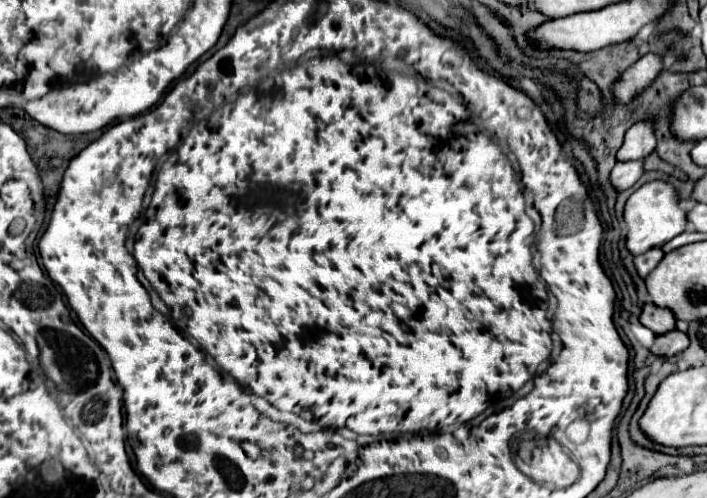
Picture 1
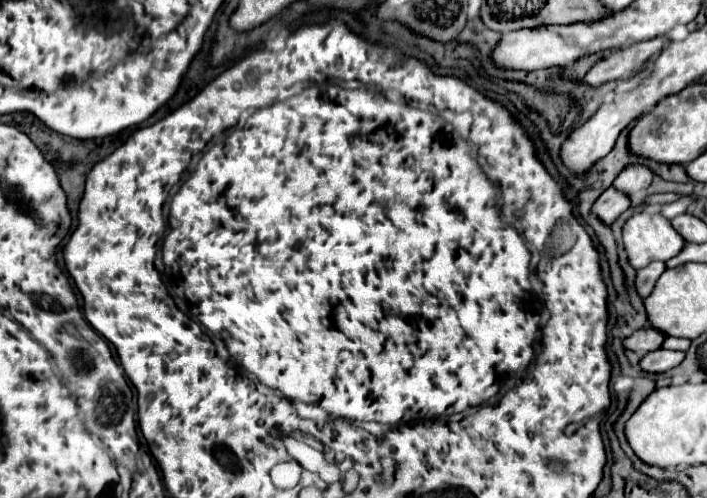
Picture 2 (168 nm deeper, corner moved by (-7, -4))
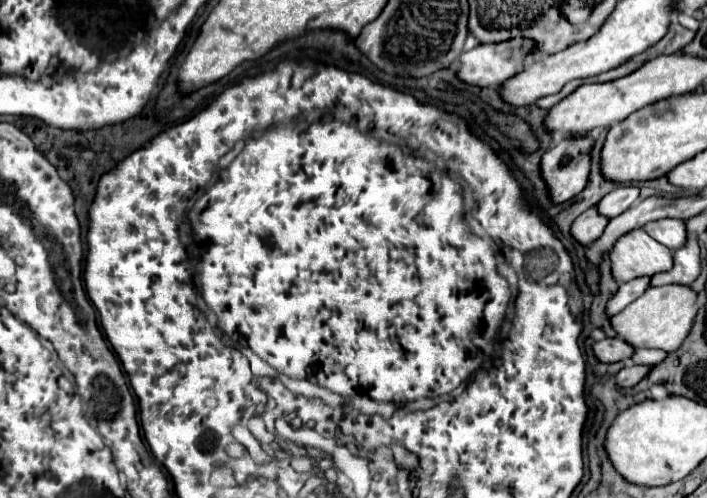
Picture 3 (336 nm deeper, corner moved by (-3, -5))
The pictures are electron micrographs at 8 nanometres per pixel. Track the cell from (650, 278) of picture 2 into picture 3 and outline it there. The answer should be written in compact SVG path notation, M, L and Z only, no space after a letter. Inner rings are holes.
M639 276L635 280L629 280L629 282L623 282L617 290L617 294L609 300L607 304L607 314L609 316L615 316L617 312L621 312L627 304L631 304L633 300L637 300L647 288L649 288L649 276Z

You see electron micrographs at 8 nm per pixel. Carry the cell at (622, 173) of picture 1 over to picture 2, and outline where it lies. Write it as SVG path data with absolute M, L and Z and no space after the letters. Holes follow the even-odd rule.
M609 187L601 193L601 197L593 203L591 213L603 221L605 225L613 225L613 221L629 209L629 197L625 193L619 193L615 187Z

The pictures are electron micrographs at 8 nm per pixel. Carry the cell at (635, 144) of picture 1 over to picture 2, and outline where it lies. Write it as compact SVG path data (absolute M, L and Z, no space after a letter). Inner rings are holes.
M635 165L635 167L627 167L625 171L621 171L621 175L613 181L613 187L617 187L621 193L633 197L635 193L647 189L651 185L653 173L643 167L643 165Z

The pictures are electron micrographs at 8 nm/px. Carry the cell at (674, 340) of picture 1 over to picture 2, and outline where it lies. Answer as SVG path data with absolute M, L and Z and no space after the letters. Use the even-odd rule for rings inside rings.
M657 349L657 351L643 355L639 361L639 367L647 373L663 373L663 371L671 371L673 367L677 367L683 361L683 357L685 357L685 353L681 353L681 351Z

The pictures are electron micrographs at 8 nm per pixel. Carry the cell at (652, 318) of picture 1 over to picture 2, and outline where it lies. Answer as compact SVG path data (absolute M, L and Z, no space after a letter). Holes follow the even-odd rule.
M645 327L645 329L639 329L635 331L631 337L623 339L623 347L629 349L629 351L635 351L635 353L649 353L649 351L655 351L661 347L665 335L661 335L659 331L653 331L653 327Z

